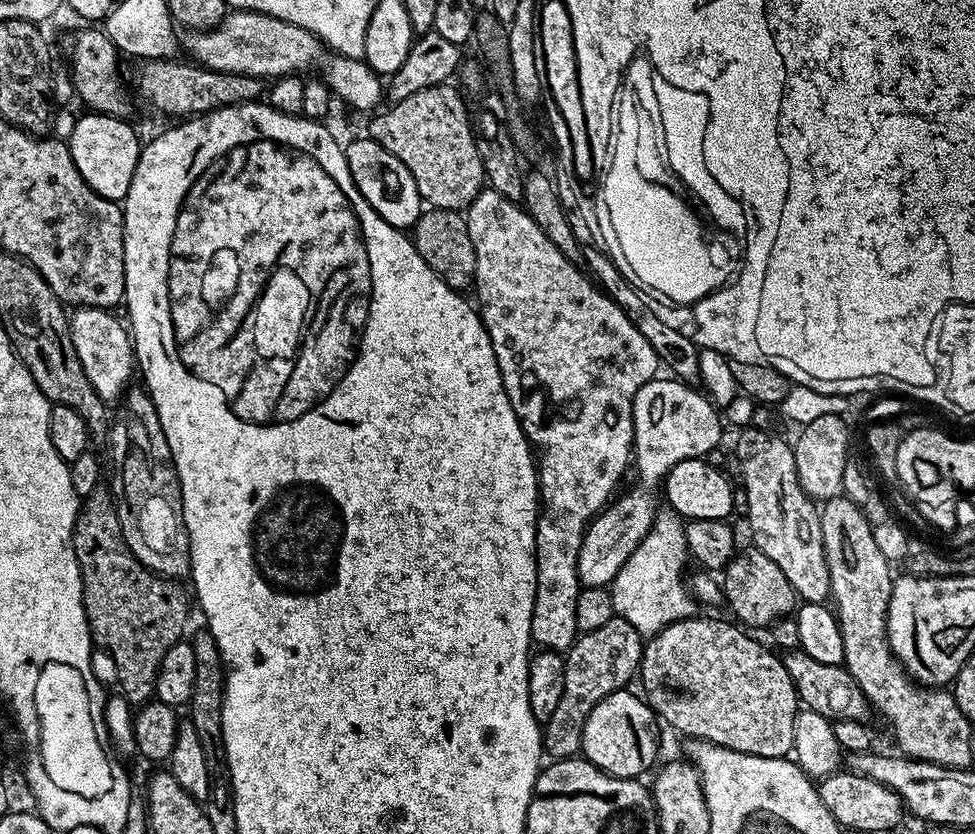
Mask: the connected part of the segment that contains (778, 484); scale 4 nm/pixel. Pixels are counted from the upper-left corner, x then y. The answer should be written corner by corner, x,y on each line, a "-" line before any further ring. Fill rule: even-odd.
751,426
743,429
739,433
740,436
736,440
736,456
740,459
740,472
744,475
742,480
742,487
746,489
747,497
749,498
749,512
746,517
746,523
752,527
752,540
751,543
755,547
759,548
762,554
766,554
766,558
770,558
770,562
774,562
778,566
778,570
782,570
782,574
786,574
786,578
790,582
790,586
796,591
797,597
801,601
810,604
822,604
825,603
832,595
832,587
830,586
830,570
828,569
828,563
826,562
826,550
824,549
824,543
822,542
822,526
820,525
820,513
818,511
817,501
813,500
811,496
806,494
806,490
800,484
798,478
798,470
794,466
794,454
792,453
793,445
788,444
783,440
784,436
780,434
772,435
768,432
763,432

